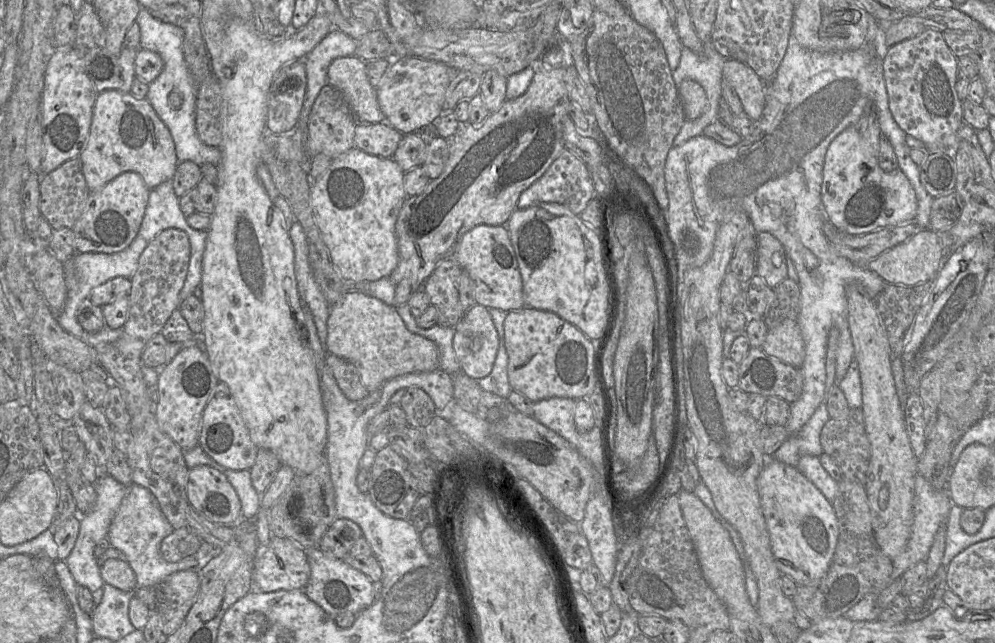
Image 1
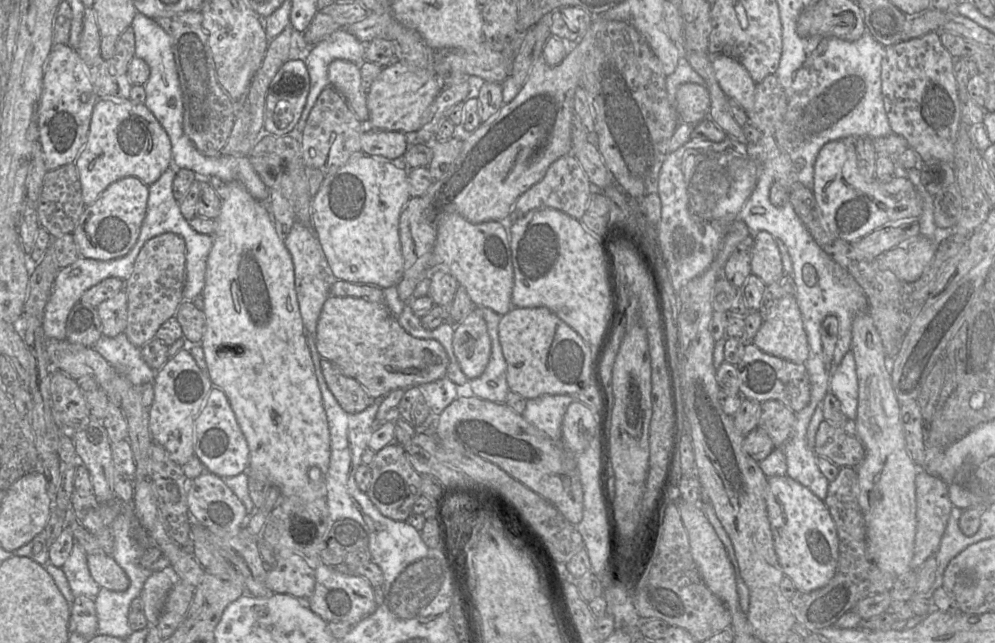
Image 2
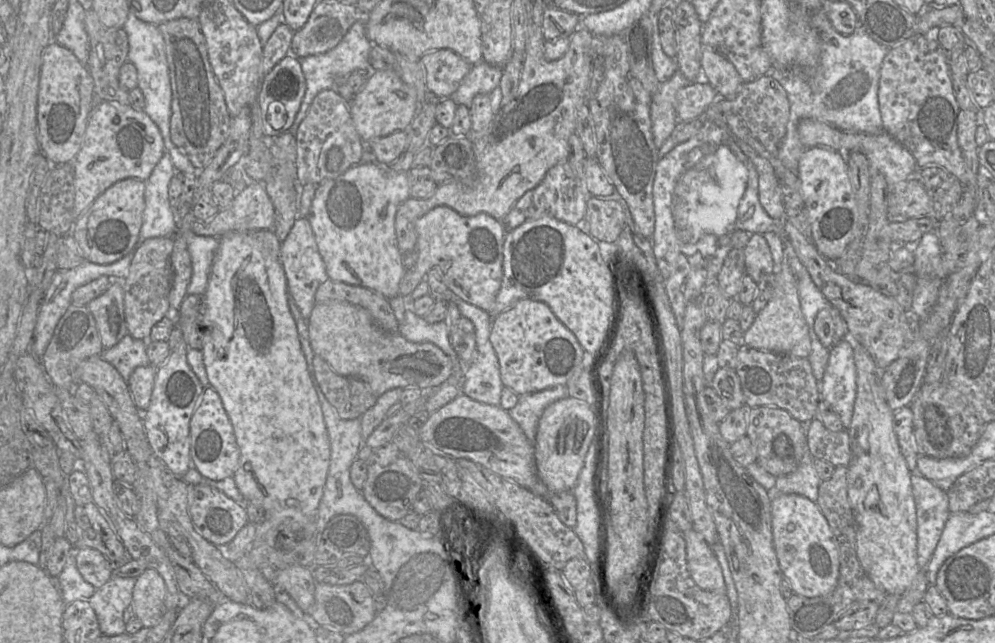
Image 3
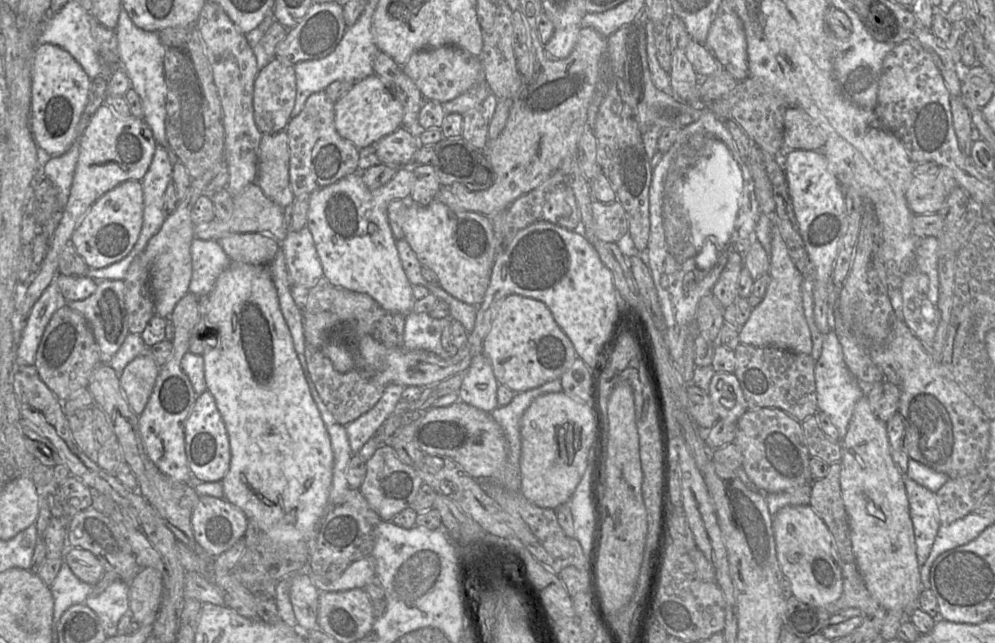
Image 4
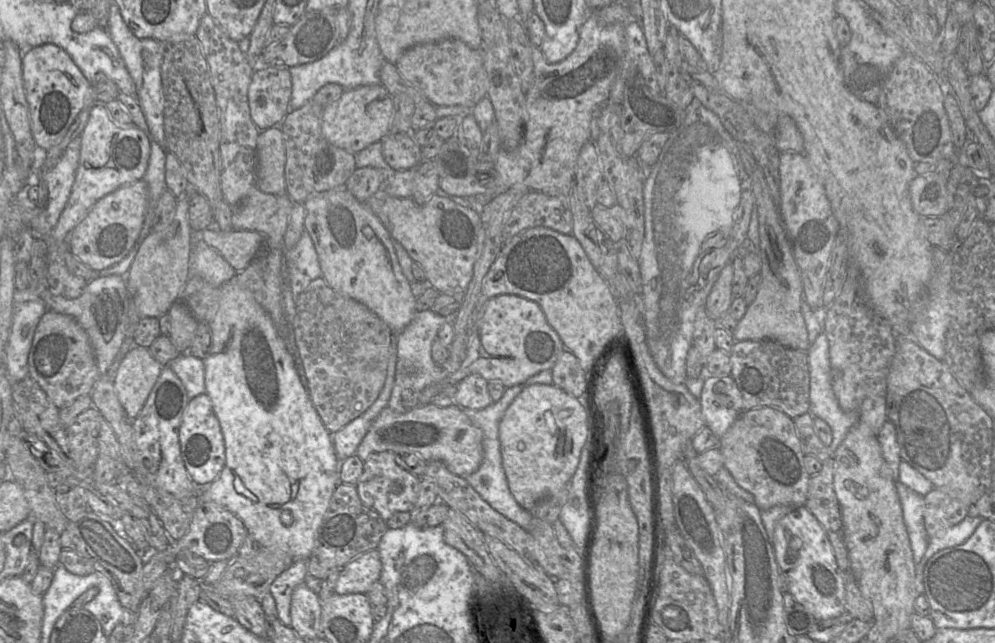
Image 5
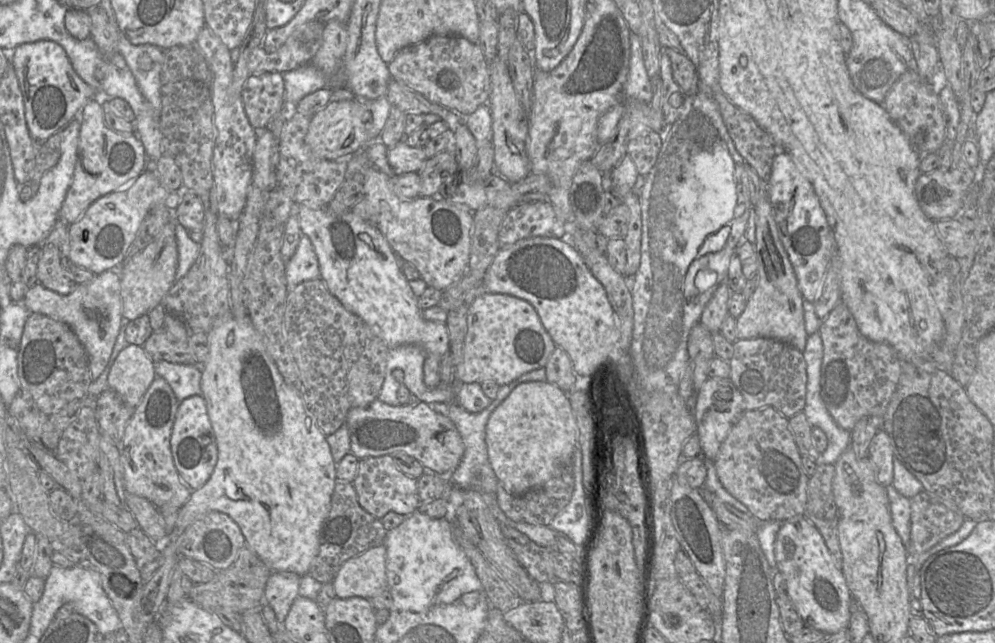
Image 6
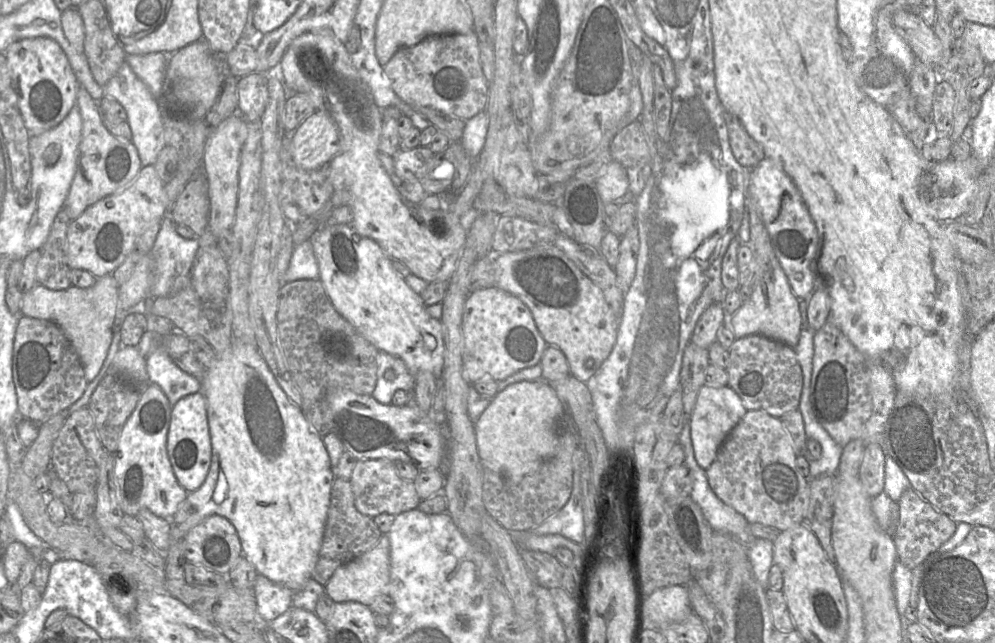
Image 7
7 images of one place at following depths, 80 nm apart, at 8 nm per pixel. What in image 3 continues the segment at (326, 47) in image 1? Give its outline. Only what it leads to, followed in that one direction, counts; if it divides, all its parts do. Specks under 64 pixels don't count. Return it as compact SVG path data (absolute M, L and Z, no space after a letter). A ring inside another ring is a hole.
M367 16L356 21L333 49L325 53L300 58L300 65L306 82L306 90L300 108L288 133L296 135L300 123L306 116L314 97L319 92L334 88L340 83L340 80L345 80L347 76L356 70L366 70L370 68L369 54L373 44L366 36L366 21Z

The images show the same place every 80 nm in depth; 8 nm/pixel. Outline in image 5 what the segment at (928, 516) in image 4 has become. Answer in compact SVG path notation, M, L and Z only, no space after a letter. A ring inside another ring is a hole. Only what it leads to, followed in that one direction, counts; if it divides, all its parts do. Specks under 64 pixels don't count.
M896 481L895 486L902 507L903 520L909 536L913 559L917 564L924 556L929 543L924 524L924 496L900 481Z

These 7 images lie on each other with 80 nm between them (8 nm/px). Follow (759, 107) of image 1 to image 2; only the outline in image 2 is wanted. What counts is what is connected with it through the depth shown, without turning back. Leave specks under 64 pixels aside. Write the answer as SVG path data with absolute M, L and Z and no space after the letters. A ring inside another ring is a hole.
M710 54L716 80L729 99L735 99L745 112L754 105L756 83L749 72L735 59L722 54Z

